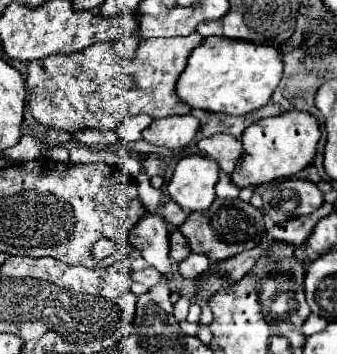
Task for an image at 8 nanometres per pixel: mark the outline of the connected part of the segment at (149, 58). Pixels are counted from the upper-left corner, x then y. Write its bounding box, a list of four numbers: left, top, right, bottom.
[27,31,203,131]

